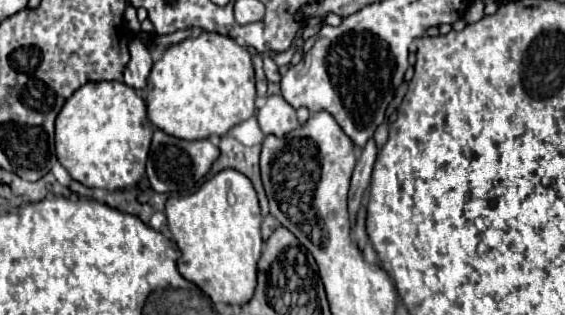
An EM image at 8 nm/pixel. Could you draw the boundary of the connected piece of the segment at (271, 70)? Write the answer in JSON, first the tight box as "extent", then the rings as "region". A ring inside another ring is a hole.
{"extent":[263,55,281,83],"region":[[[265,55],[265,57],[263,57],[263,67],[265,67],[265,75],[267,75],[267,79],[269,79],[269,81],[273,81],[273,83],[279,83],[279,81],[281,81],[279,69],[277,69],[275,61],[273,61],[269,55]]]}

